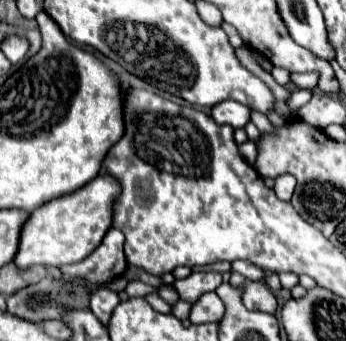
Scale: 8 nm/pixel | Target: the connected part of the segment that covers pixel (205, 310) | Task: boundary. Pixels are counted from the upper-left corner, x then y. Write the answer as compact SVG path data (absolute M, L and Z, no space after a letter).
M210 291L210 293L204 293L200 297L200 301L196 301L192 305L192 313L190 313L190 321L192 323L212 323L212 321L220 321L222 315L224 315L224 303L222 299Z

